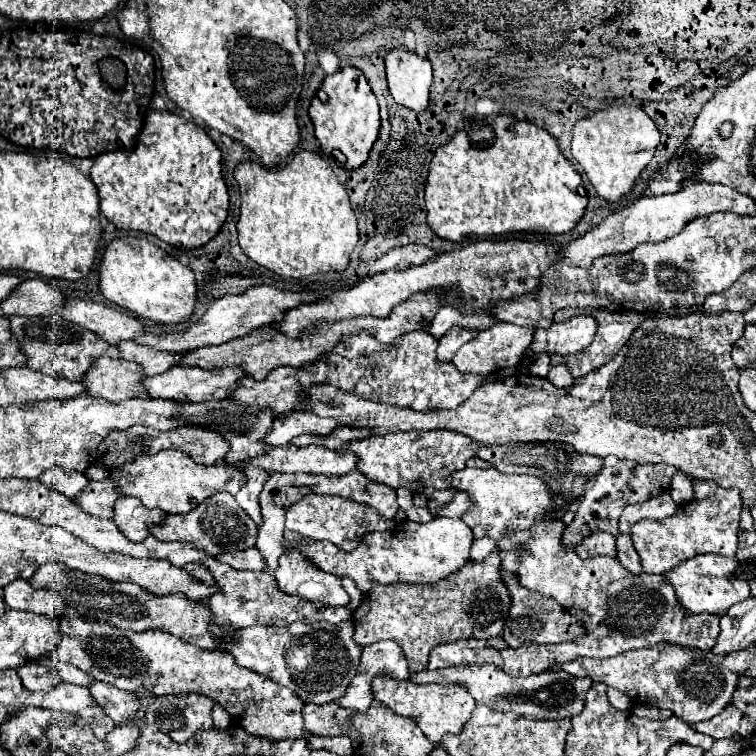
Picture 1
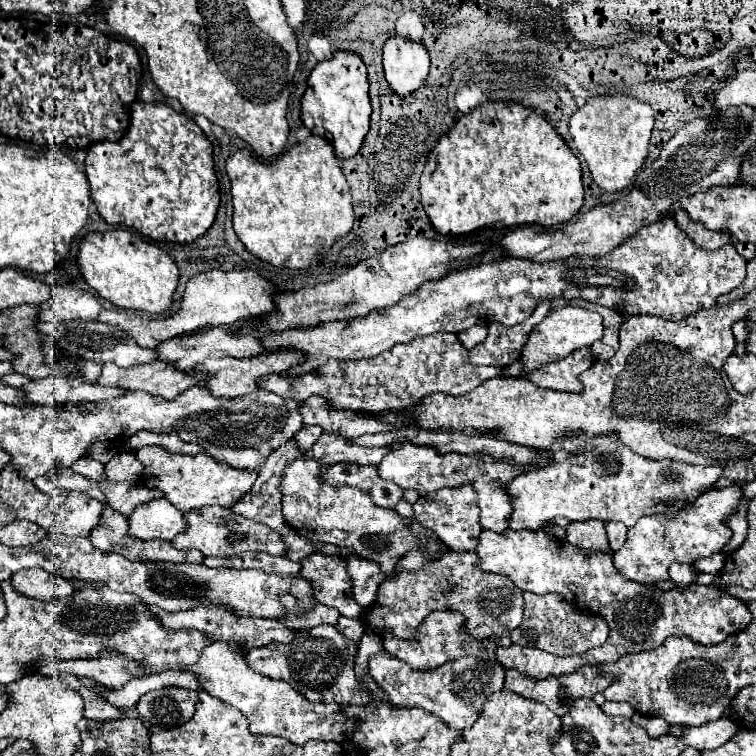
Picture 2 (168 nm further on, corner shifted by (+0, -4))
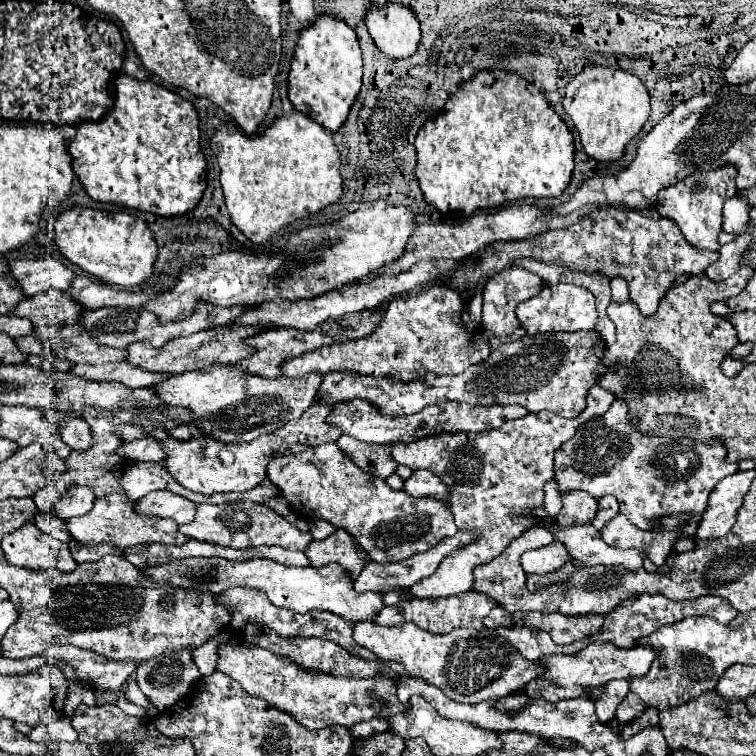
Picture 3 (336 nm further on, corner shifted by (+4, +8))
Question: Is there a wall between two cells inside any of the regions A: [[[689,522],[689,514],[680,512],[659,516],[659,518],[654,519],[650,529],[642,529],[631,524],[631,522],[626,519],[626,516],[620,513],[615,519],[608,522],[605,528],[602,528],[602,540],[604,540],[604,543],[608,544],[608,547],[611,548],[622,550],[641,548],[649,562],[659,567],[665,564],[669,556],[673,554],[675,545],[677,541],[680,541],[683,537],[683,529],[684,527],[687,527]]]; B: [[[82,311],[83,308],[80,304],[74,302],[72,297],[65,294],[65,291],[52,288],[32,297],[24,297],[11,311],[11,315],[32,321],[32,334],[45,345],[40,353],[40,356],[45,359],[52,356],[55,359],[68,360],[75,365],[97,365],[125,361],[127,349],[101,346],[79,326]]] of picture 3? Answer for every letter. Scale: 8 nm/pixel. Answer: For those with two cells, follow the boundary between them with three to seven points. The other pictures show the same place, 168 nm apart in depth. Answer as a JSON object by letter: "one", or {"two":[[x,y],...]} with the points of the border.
{"A":"one","B":"one"}

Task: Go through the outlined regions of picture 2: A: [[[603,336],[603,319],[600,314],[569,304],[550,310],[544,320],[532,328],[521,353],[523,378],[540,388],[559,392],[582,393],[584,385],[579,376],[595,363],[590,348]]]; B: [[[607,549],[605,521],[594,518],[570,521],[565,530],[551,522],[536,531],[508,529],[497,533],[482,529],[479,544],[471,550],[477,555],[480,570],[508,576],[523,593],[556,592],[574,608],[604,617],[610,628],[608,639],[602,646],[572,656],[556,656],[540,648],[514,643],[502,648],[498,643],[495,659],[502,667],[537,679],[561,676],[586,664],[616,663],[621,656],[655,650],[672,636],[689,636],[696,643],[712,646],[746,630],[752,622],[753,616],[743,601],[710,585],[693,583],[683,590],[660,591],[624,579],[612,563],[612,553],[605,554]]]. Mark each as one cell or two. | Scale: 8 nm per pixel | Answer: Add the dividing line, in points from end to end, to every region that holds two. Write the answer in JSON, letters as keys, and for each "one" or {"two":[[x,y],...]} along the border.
{"A":{"two":[[589,347],[577,347],[568,355],[554,359],[523,375]]},"B":{"two":[[565,530],[564,537],[573,545],[589,550],[604,551]]}}

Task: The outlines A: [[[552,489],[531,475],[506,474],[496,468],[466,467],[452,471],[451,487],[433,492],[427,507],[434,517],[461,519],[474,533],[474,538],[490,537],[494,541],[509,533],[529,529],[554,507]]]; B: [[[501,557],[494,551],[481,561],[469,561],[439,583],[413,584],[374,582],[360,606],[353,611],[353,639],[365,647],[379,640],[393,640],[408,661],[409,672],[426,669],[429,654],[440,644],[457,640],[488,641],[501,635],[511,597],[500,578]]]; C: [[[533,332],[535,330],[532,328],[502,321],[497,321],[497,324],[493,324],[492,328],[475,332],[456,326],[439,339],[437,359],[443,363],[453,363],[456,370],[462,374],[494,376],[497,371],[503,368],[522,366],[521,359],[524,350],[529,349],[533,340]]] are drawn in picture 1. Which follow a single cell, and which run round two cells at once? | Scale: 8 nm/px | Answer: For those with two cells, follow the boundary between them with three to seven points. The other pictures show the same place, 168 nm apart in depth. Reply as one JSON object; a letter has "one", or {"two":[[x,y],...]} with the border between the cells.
{"A":{"two":[[449,488],[455,491],[463,491],[470,501],[470,505],[461,515],[461,518]]},"B":"one","C":{"two":[[478,330],[454,354],[451,361]]}}

